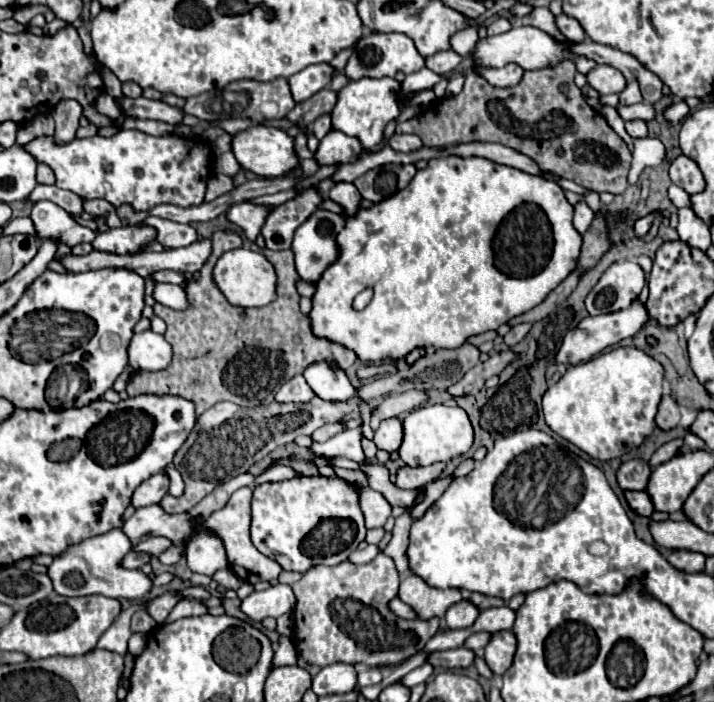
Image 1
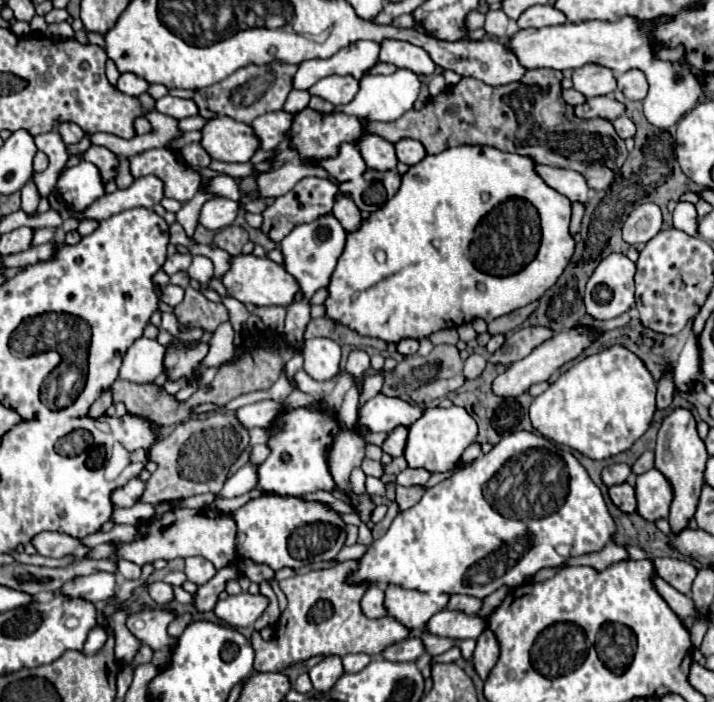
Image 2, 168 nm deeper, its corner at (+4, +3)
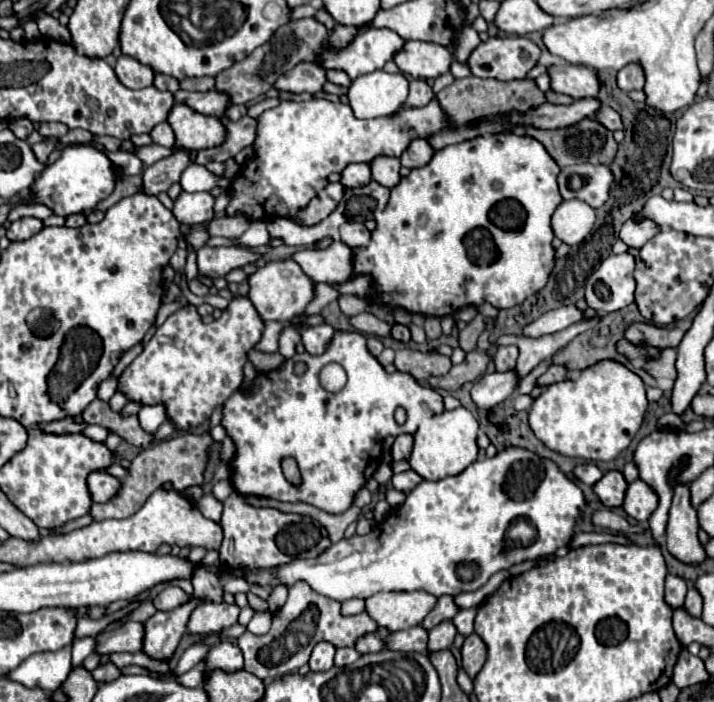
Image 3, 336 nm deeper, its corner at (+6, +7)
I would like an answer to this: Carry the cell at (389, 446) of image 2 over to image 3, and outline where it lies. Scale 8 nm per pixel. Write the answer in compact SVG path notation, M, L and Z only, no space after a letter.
M398 435L392 445L392 459L394 461L408 459L410 451L412 451L412 435Z

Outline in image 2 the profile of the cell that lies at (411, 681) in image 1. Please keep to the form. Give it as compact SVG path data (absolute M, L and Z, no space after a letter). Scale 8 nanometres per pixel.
M456 646L441 655L433 657L432 658L432 665L434 663L455 662L459 658L461 658L461 651L460 651L460 648L458 646Z

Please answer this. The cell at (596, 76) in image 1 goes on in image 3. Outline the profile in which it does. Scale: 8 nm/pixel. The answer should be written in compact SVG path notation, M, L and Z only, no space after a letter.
M548 65L546 69L550 77L550 89L554 93L564 93L574 99L588 99L596 97L600 91L600 81L594 69L584 65Z

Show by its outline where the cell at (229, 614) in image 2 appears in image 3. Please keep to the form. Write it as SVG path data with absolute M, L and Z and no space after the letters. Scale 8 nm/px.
M204 603L198 605L192 611L192 617L188 619L186 633L194 637L206 637L212 633L218 633L220 629L226 629L238 621L240 609L236 605L228 603Z

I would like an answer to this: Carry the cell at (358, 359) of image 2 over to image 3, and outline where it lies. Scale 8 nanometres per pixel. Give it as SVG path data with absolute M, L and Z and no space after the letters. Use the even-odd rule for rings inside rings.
M336 331L332 341L328 343L328 349L322 355L312 357L310 353L294 355L292 359L286 359L280 369L272 369L268 373L256 373L256 379L250 387L250 391L236 391L224 405L222 405L222 421L220 425L226 429L226 435L234 441L236 455L230 463L230 483L240 495L256 495L256 497L270 497L278 501L304 501L310 503L326 513L344 513L352 501L358 489L366 485L366 481L374 475L382 461L382 441L392 435L398 437L402 433L414 435L418 425L434 417L436 413L444 411L442 395L432 389L420 385L412 375L408 373L386 373L386 369L378 363L374 355L366 349L366 337L358 331ZM304 361L308 365L304 375L294 375L294 363ZM328 363L340 363L348 375L348 383L338 393L322 391L322 385L318 381L318 373ZM396 407L404 407L408 419L404 425L398 425L394 421ZM294 457L302 475L302 485L296 489L292 487L284 475L282 475L282 459Z

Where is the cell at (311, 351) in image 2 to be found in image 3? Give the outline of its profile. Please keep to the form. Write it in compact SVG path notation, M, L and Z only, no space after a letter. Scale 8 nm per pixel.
M328 323L308 327L306 331L302 331L302 343L310 355L320 355L320 353L324 353L332 335L334 335L334 329Z

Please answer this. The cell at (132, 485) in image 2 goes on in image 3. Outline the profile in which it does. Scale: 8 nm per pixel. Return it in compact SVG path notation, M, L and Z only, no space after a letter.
M92 471L88 475L88 493L92 493L94 503L110 501L120 489L120 481L106 471Z

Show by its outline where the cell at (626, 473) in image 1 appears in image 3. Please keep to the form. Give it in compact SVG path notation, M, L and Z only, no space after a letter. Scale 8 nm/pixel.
M584 463L584 465L576 465L572 469L572 475L586 485L594 485L602 477L602 471L594 463Z

